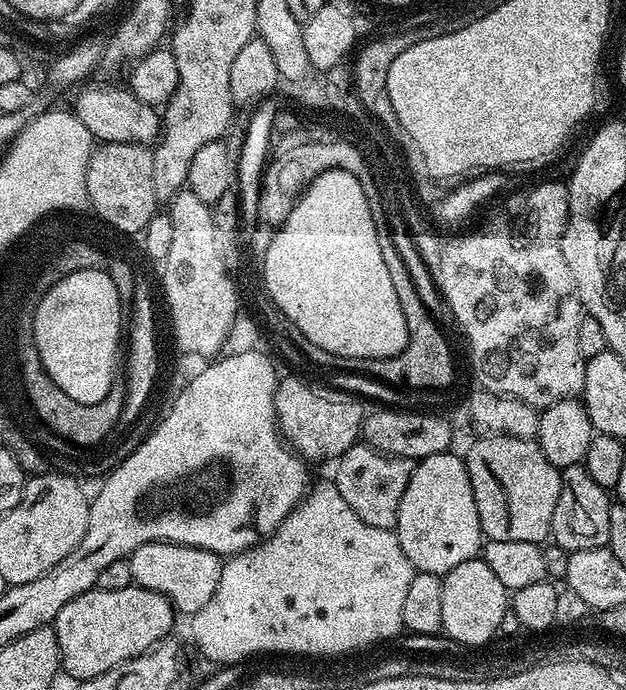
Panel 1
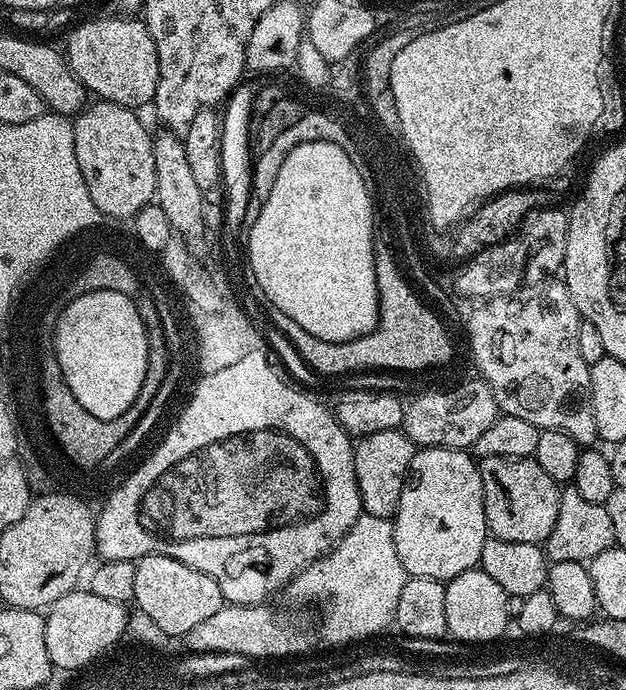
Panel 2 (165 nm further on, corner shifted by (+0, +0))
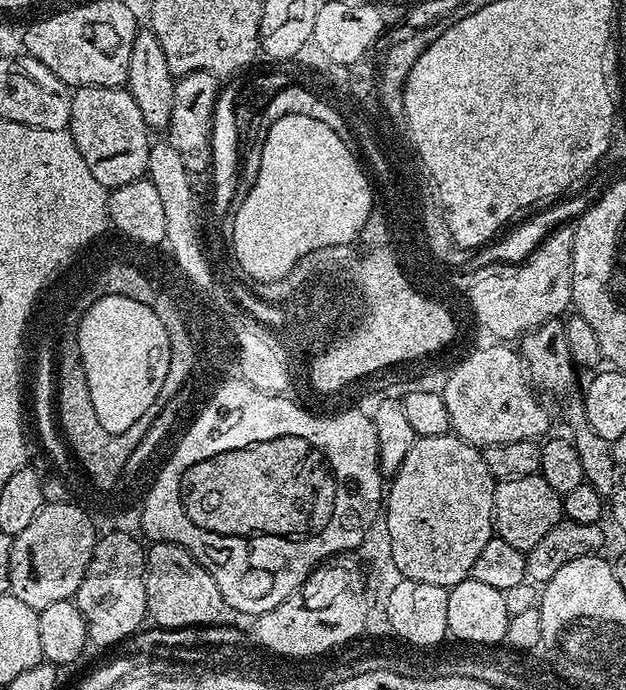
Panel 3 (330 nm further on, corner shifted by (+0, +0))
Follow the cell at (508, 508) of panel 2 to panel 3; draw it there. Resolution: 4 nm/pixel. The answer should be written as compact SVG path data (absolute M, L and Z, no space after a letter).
M539 474L526 478L502 480L496 485L494 502L492 503L492 523L495 535L502 538L502 542L514 546L514 550L522 550L527 554L539 540L561 520L564 514L564 501L561 493L546 482L546 478Z

